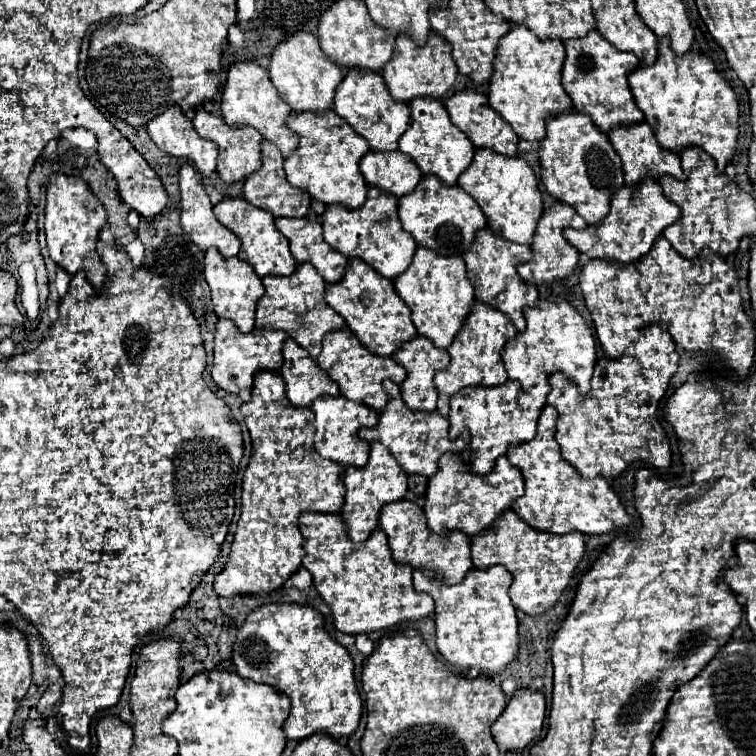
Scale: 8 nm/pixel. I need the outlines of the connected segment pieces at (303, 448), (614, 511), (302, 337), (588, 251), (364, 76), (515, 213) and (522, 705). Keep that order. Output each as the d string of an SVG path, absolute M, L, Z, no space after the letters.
M263 371L263 375L255 375L255 391L251 391L251 399L241 405L241 413L245 415L245 425L253 439L253 455L243 475L243 485L245 485L245 493L241 499L243 511L231 543L231 553L223 571L215 577L213 583L215 591L223 597L233 597L235 593L243 595L259 591L269 593L281 587L299 569L305 555L304 539L297 526L299 515L303 511L339 513L345 499L345 487L343 487L345 467L319 457L319 453L313 447L313 433L315 433L313 411L305 407L291 407L279 371Z
M545 405L537 423L537 435L521 445L511 445L507 459L521 469L525 477L525 495L515 499L513 511L525 519L537 531L549 533L569 533L579 531L585 535L603 535L609 531L629 531L631 517L621 505L619 497L613 493L609 483L603 477L583 479L571 463L561 457L559 443L555 441L555 423L557 411L551 405Z
M311 263L297 265L297 271L289 277L279 277L279 275L263 277L263 285L265 285L265 295L257 303L255 327L285 331L303 349L307 349L313 359L317 359L321 351L323 335L345 327L345 319L325 303L323 299L325 279L311 267Z
M645 179L643 183L639 183L639 187L623 185L619 191L615 191L615 197L611 199L611 209L601 221L589 225L583 231L567 227L563 235L571 245L575 245L581 253L585 253L591 259L597 257L619 263L633 263L651 249L651 245L667 225L679 221L679 215L679 207L663 195L659 183L653 179Z
M350 68L345 73L343 81L335 89L333 109L361 137L365 137L369 141L373 151L395 151L397 141L403 135L403 131L407 129L409 117L411 117L409 107L403 107L403 103L395 103L395 99L391 99L381 73L360 68Z
M477 151L471 165L461 173L457 183L479 203L487 217L489 229L495 235L519 245L533 243L533 233L543 213L543 201L539 181L525 159L507 159L507 155L495 155L493 151Z
M519 687L505 711L491 725L491 733L501 751L519 751L541 735L545 721L545 695Z

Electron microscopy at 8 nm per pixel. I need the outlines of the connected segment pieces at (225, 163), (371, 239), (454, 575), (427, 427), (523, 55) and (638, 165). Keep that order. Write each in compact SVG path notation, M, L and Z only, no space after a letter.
M203 107L197 109L193 125L203 139L211 139L219 145L219 171L237 171L243 167L245 179L261 167L261 135L253 127L227 125L223 117L207 113Z
M369 187L367 201L357 209L347 209L339 215L339 205L329 205L323 213L323 231L325 241L343 253L345 257L359 257L369 263L377 273L393 279L395 275L403 273L411 259L411 235L403 231L399 217L397 217L397 197L391 197L389 191L379 191L377 187Z
M401 499L385 505L381 509L379 523L389 537L389 547L397 563L407 563L427 573L439 573L443 581L449 585L461 583L461 579L473 567L470 552L471 539L467 535L459 535L459 531L453 531L451 535L443 535L443 539L439 539L439 535L431 535L423 509L413 501Z
M385 379L383 387L387 389L389 395L389 403L387 407L379 413L379 423L373 429L361 429L359 437L365 441L381 441L385 443L393 457L401 463L401 467L409 473L409 475L425 475L431 477L437 471L437 461L443 453L459 453L465 447L465 439L449 439L449 421L439 413L433 411L431 415L423 415L423 411L411 411L401 395L399 395L399 385Z
M513 25L511 31L499 39L495 53L493 75L489 79L489 105L519 137L539 143L545 135L545 119L573 107L571 97L561 85L565 47L555 39L535 39L527 27Z
M645 121L635 123L635 127L615 127L615 131L609 133L609 139L623 161L623 173L627 185L635 185L647 175L651 175L653 179L659 179L659 175L673 175L679 181L687 179L687 175L681 169L681 157L675 155L675 151L663 151L663 147L659 147L653 135L653 129L645 125Z

